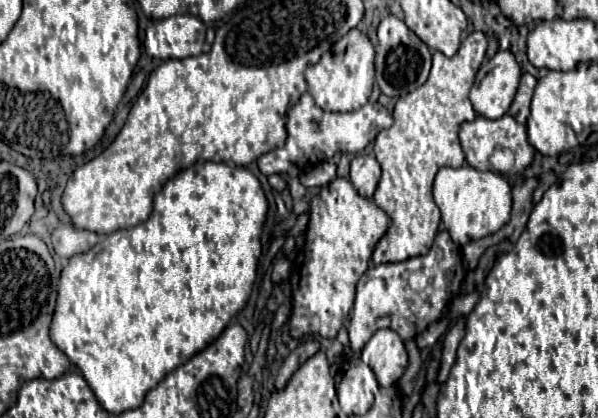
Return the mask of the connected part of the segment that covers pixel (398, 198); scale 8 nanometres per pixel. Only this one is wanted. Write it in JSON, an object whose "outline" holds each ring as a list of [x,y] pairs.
{"outline":[[[471,32],[461,42],[455,56],[447,58],[445,54],[435,52],[427,82],[397,100],[393,110],[393,126],[377,134],[373,154],[383,172],[373,202],[391,218],[391,226],[375,246],[375,264],[403,262],[407,258],[427,254],[431,248],[441,222],[439,208],[431,194],[433,178],[443,166],[459,168],[465,164],[465,156],[459,146],[459,128],[463,122],[477,116],[469,100],[469,90],[485,58],[485,50],[485,34]]]}

